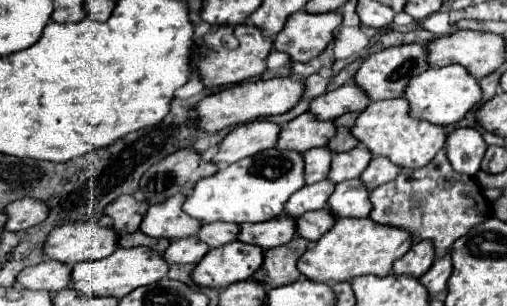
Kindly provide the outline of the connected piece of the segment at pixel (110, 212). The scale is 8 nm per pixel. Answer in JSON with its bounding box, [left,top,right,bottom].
[104,196,148,234]

